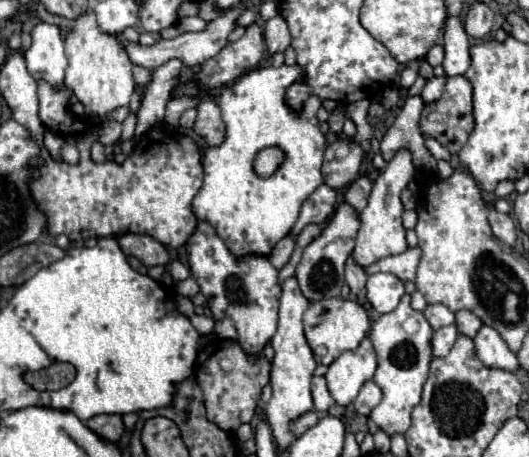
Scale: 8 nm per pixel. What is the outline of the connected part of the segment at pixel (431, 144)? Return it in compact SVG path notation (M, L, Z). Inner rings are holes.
M426 140L426 146L428 146L428 150L432 152L432 156L434 156L436 160L446 160L446 162L450 162L452 154L450 154L444 146L440 146L436 140Z

